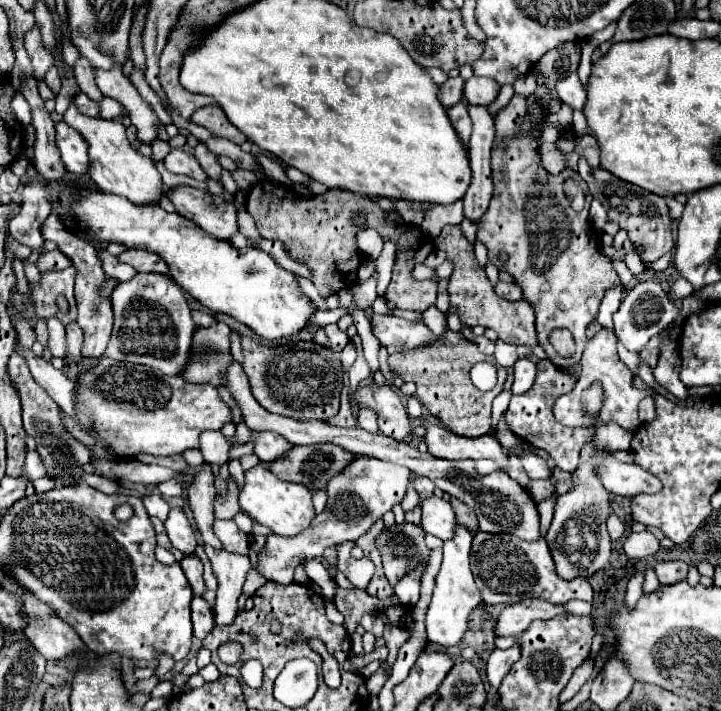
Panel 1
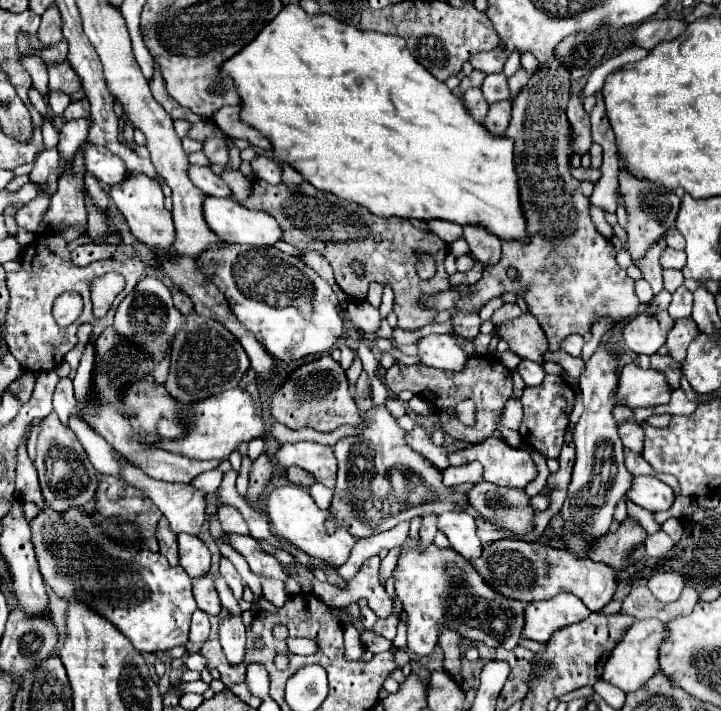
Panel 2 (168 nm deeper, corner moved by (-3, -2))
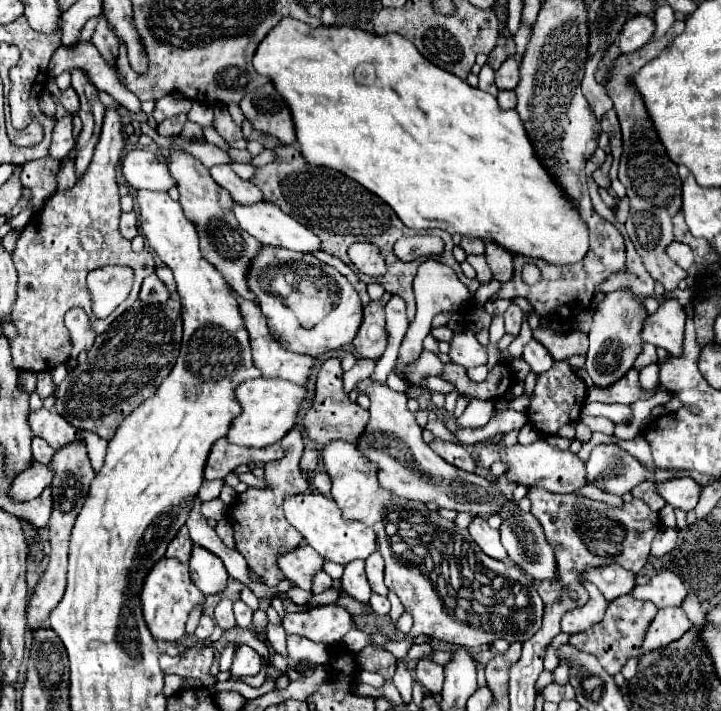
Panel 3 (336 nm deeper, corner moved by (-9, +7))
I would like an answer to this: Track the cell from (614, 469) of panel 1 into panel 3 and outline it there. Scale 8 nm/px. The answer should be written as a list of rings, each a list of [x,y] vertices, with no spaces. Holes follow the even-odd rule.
[[[679,477],[669,481],[657,481],[655,491],[661,499],[665,499],[669,505],[679,507],[683,511],[691,511],[697,505],[701,487],[691,477]]]

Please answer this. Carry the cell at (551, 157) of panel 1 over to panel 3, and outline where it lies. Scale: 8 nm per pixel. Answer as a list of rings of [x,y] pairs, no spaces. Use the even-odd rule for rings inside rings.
[[[607,154],[604,163],[593,171],[593,179],[599,187],[609,187],[611,181],[609,181],[608,173],[612,165],[613,157],[611,154]]]

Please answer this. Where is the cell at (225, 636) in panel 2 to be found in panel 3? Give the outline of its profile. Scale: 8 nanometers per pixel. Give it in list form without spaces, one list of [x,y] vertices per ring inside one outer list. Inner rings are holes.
[[[239,645],[233,655],[233,665],[229,669],[231,677],[241,677],[241,675],[257,675],[261,671],[261,657],[247,645]]]

